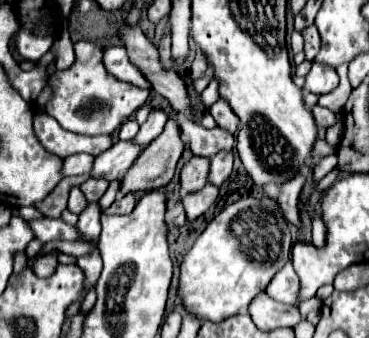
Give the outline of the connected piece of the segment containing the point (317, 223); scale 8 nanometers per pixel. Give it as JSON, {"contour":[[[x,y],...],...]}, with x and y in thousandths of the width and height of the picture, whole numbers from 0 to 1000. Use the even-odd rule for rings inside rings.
{"contour":[[[867,639],[846,651],[846,716],[856,734],[873,734],[883,722],[883,663]]]}

